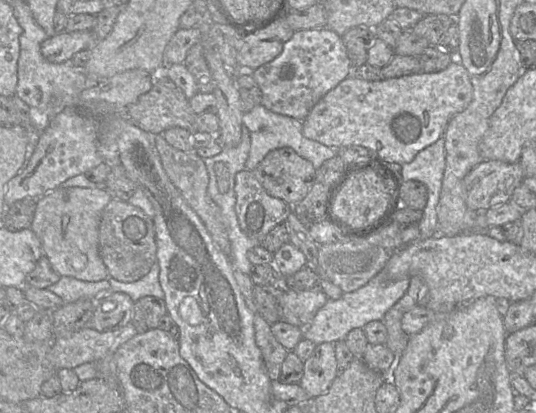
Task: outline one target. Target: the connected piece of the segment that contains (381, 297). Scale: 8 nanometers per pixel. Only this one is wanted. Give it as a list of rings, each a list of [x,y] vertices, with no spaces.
[[[380,271],[359,290],[344,293],[341,298],[336,300],[328,299],[316,313],[311,323],[304,328],[303,338],[312,341],[316,345],[345,340],[352,329],[364,328],[371,321],[382,320],[388,310],[404,296],[409,285],[410,278],[390,280],[385,271]]]

